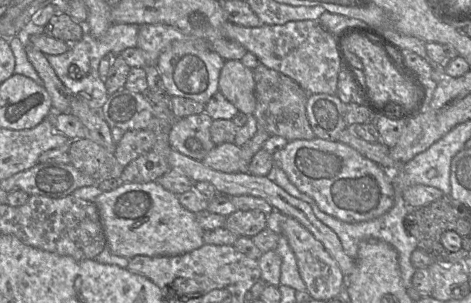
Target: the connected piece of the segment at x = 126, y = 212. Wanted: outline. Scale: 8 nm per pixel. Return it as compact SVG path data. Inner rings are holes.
M156 181L122 183L112 191L101 193L95 204L103 223L107 247L114 255L127 259L136 255L176 256L191 252L204 244L204 230L197 223L195 213L185 209L178 195L166 190Z

